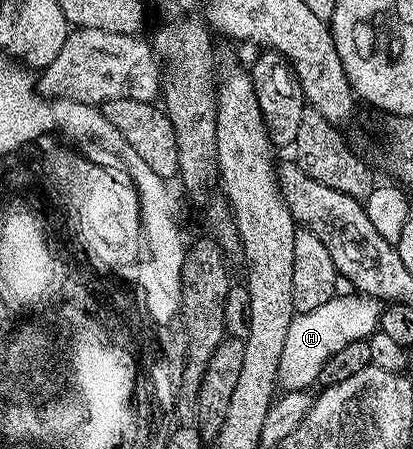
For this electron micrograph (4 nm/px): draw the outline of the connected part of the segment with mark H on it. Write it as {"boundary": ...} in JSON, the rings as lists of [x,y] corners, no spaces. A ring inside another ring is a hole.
{"boundary":[[[362,295],[336,296],[329,303],[321,303],[314,311],[296,313],[293,323],[289,323],[289,336],[285,338],[285,348],[281,351],[281,367],[278,384],[284,390],[310,390],[311,384],[319,381],[325,363],[341,347],[351,341],[365,341],[379,328],[380,302],[374,297]]]}

